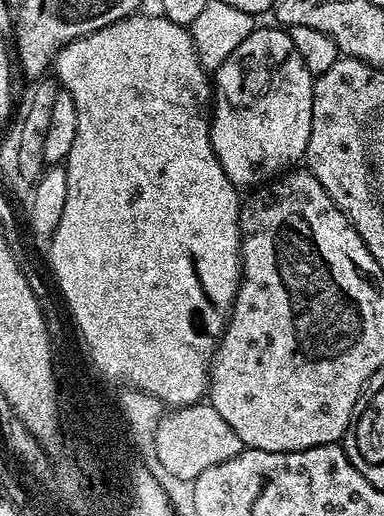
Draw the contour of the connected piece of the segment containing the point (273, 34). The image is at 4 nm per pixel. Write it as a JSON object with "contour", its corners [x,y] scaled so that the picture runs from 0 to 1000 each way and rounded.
{"contour":[[[677,50],[656,60],[648,72],[638,72],[638,79],[628,79],[628,87],[617,87],[617,95],[607,95],[607,103],[596,103],[596,110],[586,110],[581,124],[557,132],[555,138],[555,213],[549,219],[555,297],[565,297],[565,312],[576,312],[576,328],[586,328],[586,343],[596,343],[596,351],[607,351],[607,359],[625,366],[661,366],[740,337],[750,328],[766,326],[776,318],[768,314],[776,308],[781,314],[797,302],[805,281],[805,250],[815,234],[815,147],[794,126],[794,118],[784,118],[784,103],[773,103],[755,66],[724,50],[703,50]]]}

